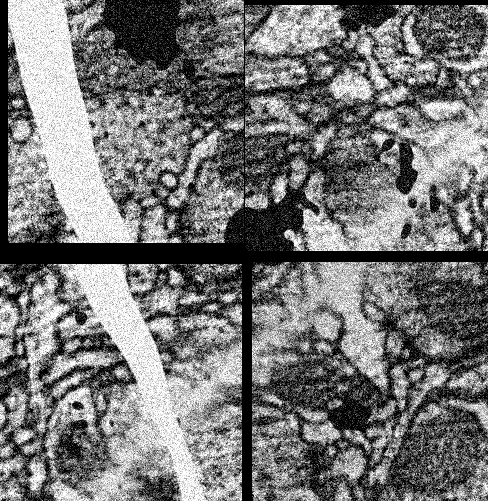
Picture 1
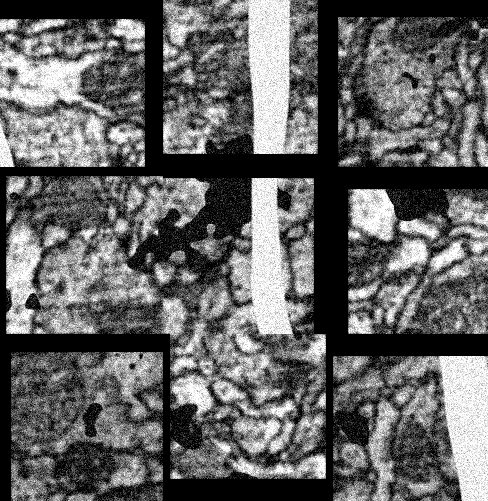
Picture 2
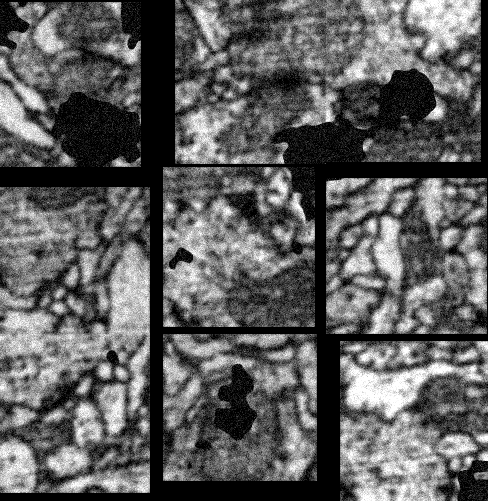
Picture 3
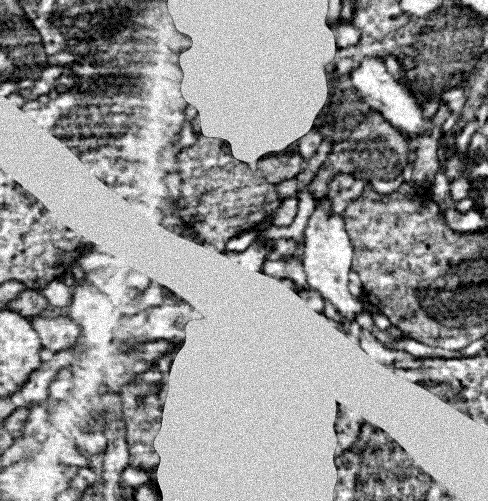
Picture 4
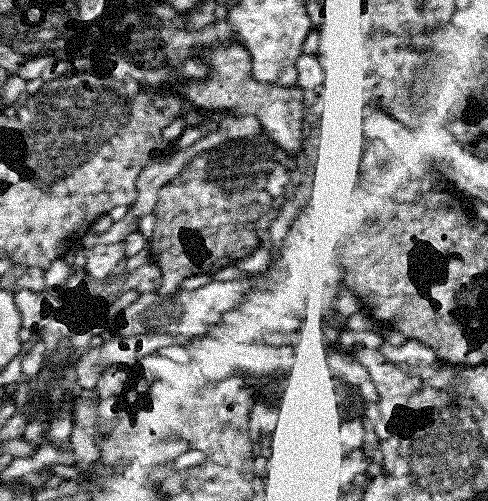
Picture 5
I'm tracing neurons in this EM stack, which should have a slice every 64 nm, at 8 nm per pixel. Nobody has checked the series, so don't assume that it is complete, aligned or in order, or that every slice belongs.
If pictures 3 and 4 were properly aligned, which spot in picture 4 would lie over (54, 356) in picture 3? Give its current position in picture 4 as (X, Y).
(48, 231)

